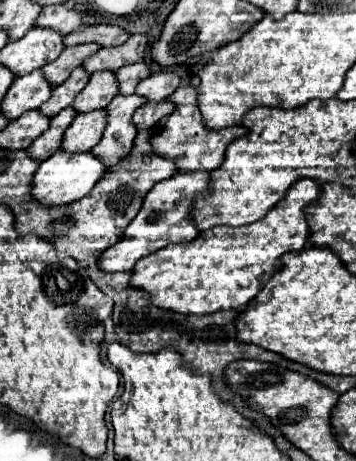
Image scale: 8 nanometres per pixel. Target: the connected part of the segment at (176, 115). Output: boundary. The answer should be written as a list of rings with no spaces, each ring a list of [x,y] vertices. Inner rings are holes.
[[[180,87],[178,91],[174,91],[174,95],[170,95],[170,101],[174,101],[176,109],[174,109],[172,115],[164,117],[162,121],[158,121],[152,127],[150,143],[152,143],[154,153],[174,159],[178,171],[214,171],[216,167],[222,165],[226,147],[234,139],[248,133],[244,125],[228,127],[228,129],[220,129],[220,131],[208,129],[204,125],[200,109],[198,109],[198,91],[196,91],[196,87]]]

